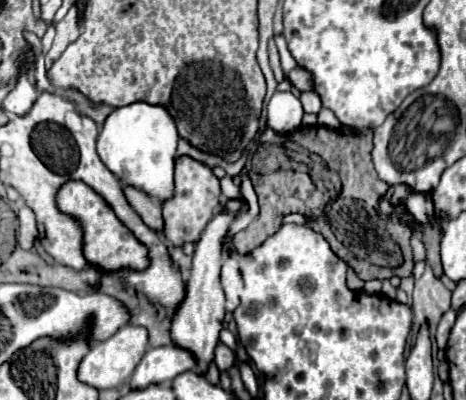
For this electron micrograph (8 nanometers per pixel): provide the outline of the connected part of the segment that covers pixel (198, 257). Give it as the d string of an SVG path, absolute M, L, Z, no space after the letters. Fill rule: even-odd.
M226 199L224 209L208 221L208 225L194 249L190 277L186 281L186 295L184 295L182 303L178 303L178 311L174 311L174 315L172 315L172 327L170 327L172 339L176 345L180 345L196 355L198 373L204 373L208 363L214 359L214 347L216 347L218 335L222 331L222 321L224 321L224 313L226 313L224 311L224 291L220 285L220 269L222 269L222 261L224 261L224 239L228 235L230 223L244 209L246 209L244 199Z

